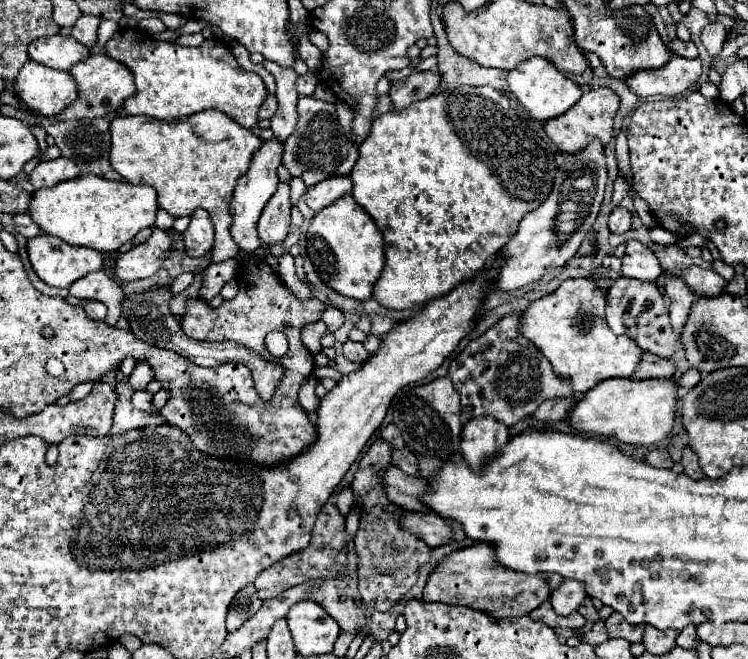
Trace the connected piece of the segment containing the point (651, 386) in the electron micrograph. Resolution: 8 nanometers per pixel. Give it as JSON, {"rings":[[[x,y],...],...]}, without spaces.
{"rings":[[[607,379],[587,391],[573,407],[569,421],[581,433],[611,437],[631,445],[657,445],[663,441],[675,423],[677,415],[677,379]]]}

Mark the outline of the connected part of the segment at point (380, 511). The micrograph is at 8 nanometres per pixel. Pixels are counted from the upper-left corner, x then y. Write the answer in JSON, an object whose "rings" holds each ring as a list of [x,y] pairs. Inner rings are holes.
{"rings":[[[377,439],[369,453],[359,463],[359,471],[355,473],[355,481],[351,483],[351,489],[355,493],[355,501],[361,505],[361,525],[355,537],[355,551],[359,557],[359,593],[363,601],[377,609],[377,611],[389,611],[393,605],[397,605],[403,595],[413,587],[417,581],[419,567],[429,559],[431,547],[427,547],[421,539],[417,539],[411,533],[401,531],[399,527],[399,515],[401,509],[397,509],[389,499],[385,499],[385,493],[381,491],[381,479],[379,471],[389,467],[389,455],[391,445],[383,439]]]}

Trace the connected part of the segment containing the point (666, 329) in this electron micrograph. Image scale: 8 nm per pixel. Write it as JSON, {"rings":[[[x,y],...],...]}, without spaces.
{"rings":[[[629,277],[615,279],[611,291],[607,291],[607,323],[615,335],[633,339],[645,353],[651,355],[671,359],[679,347],[679,339],[671,327],[669,311],[663,303],[663,293],[655,281],[637,281]]]}

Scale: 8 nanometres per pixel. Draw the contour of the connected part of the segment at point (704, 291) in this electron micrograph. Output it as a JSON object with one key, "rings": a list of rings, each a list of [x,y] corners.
{"rings":[[[687,267],[679,273],[679,277],[689,283],[689,287],[697,293],[697,297],[717,297],[725,289],[725,279],[713,269]]]}

